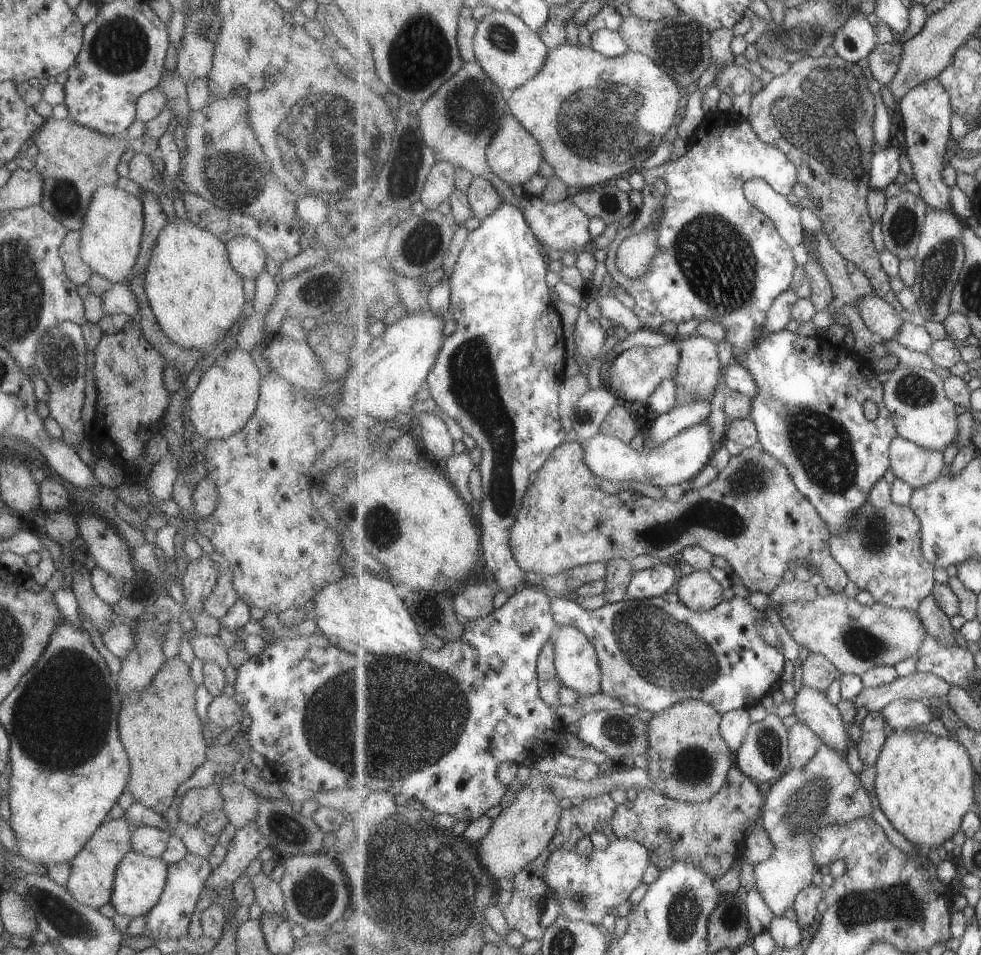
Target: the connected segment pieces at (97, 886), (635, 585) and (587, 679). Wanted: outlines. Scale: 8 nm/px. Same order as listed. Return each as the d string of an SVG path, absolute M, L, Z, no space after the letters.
M107 818L101 826L91 834L91 838L83 848L70 860L70 874L65 887L67 892L78 902L85 906L99 909L110 902L115 868L123 854L131 848L131 832L134 827L125 822L125 818Z
M664 563L636 572L627 587L627 598L643 600L674 593L679 581L673 566Z
M557 626L556 667L562 684L579 694L602 691L603 673L597 649L591 639L577 626Z

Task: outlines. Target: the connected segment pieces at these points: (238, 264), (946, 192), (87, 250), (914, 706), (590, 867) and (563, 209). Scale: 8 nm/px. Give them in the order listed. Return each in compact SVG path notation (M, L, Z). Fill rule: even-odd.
M235 236L225 243L227 256L233 270L241 278L255 277L265 269L266 252L252 238Z
M938 78L925 80L900 100L900 112L904 121L906 152L912 164L914 178L920 186L920 195L931 210L951 209L952 187L947 186L943 178L943 169L954 149L954 106L951 93Z
M115 185L98 186L91 194L87 212L83 216L83 224L79 228L79 254L93 273L100 274L112 283L123 282L137 260L141 230L143 230L143 204L138 195L129 194Z
M897 699L882 708L883 716L891 730L923 726L935 719L934 709L916 700Z
M617 839L605 849L593 849L588 856L578 855L571 846L557 849L551 854L546 864L545 882L549 886L550 896L555 898L561 906L561 917L601 925L603 918L612 914L614 908L626 900L630 900L631 894L642 884L643 874L649 864L650 851L640 842L631 839Z
M526 192L519 197L519 207L526 215L527 222L533 229L533 234L537 236L537 240L543 244L545 251L563 250L565 253L579 253L588 249L593 240L591 232L589 232L590 216L583 212L577 204L571 199L564 199L558 202L549 202L541 198L541 196L529 196Z

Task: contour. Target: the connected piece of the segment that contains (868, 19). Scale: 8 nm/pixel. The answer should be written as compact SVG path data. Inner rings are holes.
M855 15L835 34L832 47L847 62L861 62L878 45L878 31L872 16Z

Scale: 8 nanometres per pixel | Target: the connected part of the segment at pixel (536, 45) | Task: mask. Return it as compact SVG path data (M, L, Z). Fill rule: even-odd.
M494 10L480 22L474 40L474 51L483 70L503 90L514 91L539 74L545 66L550 48L543 42L538 31L523 22L519 15L503 10Z

